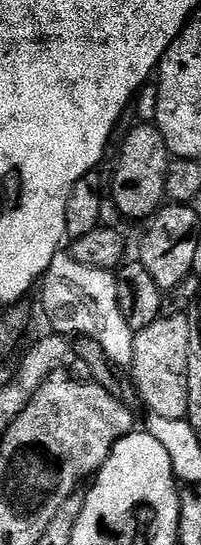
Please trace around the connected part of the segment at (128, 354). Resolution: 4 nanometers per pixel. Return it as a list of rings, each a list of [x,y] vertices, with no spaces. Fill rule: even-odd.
[[[61,249],[54,255],[50,262],[49,269],[43,275],[39,285],[41,289],[41,303],[46,317],[49,319],[48,327],[54,334],[66,335],[91,339],[101,345],[105,350],[108,360],[118,368],[130,368],[133,359],[133,341],[135,332],[128,322],[125,321],[124,314],[121,313],[120,298],[117,297],[117,277],[114,272],[107,270],[92,269],[87,265],[81,265],[73,258],[70,252]]]

